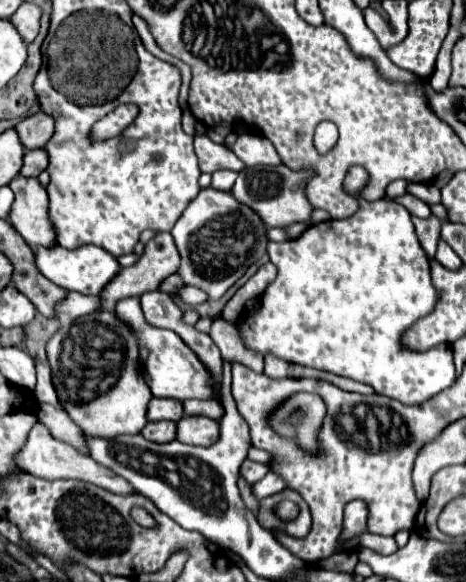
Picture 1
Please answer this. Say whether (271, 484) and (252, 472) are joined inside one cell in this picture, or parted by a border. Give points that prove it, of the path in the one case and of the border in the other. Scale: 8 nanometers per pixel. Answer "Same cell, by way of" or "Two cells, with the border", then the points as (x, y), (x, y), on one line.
Two cells, with the border (252, 485), (254, 483), (257, 483), (258, 481), (261, 481), (271, 470)

